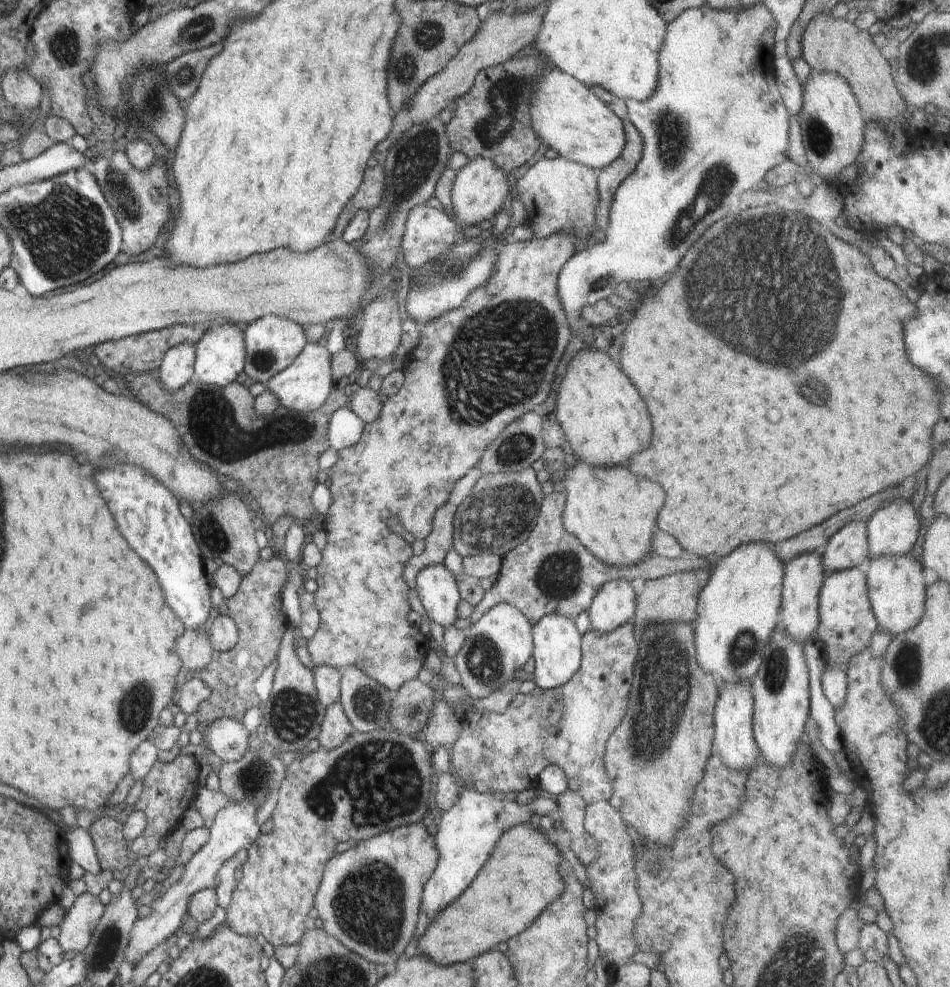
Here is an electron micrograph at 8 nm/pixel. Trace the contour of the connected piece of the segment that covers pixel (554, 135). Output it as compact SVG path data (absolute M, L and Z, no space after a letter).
M555 67L538 74L530 88L530 126L548 149L556 150L562 158L569 158L594 170L608 166L620 156L626 144L622 121L608 104L590 92L589 87Z

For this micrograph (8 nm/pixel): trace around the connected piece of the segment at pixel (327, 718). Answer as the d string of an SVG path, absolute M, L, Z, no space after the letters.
M340 701L326 707L320 727L318 742L322 748L332 750L340 746L354 731Z

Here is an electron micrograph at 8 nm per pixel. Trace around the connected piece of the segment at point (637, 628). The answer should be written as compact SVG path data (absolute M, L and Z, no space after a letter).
M697 568L645 582L644 592L637 596L636 610L631 621L636 636L639 636L648 626L660 624L660 622L695 623L698 597L706 586L710 573L706 568Z

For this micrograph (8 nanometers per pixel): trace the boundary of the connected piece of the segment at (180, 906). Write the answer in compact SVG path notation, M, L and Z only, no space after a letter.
M234 802L220 809L214 816L210 826L210 838L208 842L185 864L182 876L167 888L164 894L154 900L150 905L150 916L137 918L131 930L131 939L126 952L126 963L134 968L150 950L154 950L160 942L173 941L175 933L185 923L188 916L188 903L192 894L205 888L216 890L218 886L218 872L224 862L232 858L241 848L247 848L255 838L260 836L260 825L256 820L256 804L252 802Z

